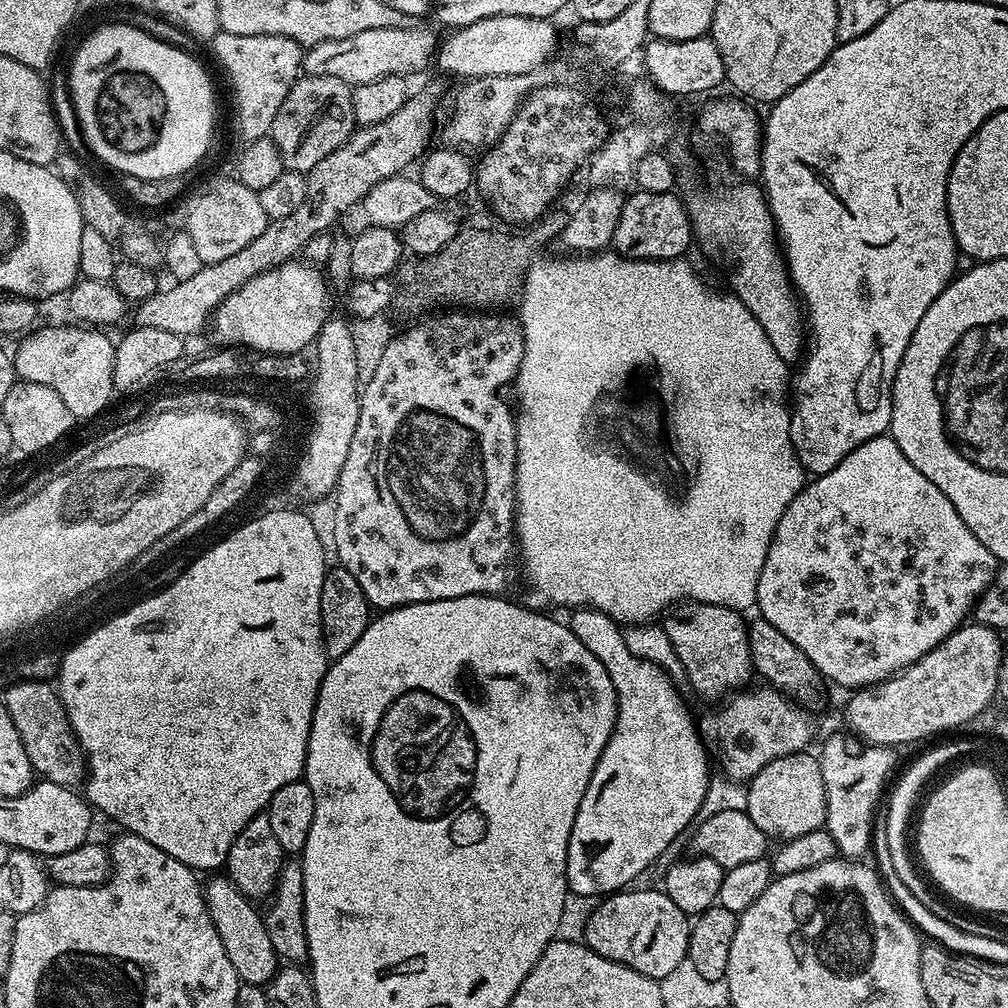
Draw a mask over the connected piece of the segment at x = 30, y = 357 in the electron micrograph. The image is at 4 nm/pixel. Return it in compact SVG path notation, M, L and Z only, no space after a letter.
M56 324L53 328L37 327L29 331L19 341L21 344L14 348L14 359L16 375L20 380L38 382L38 386L50 386L50 390L54 390L54 394L66 402L66 410L70 410L73 421L80 422L94 419L108 403L113 403L116 346L113 337L103 336L100 333L103 331L95 327L72 324Z

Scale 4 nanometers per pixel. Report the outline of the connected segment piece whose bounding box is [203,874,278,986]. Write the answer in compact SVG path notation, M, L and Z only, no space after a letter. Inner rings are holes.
M216 874L213 876L216 877L209 884L207 881L203 885L204 901L210 910L210 922L214 922L214 930L218 930L218 938L222 938L222 947L225 948L226 955L230 957L230 962L234 966L234 970L241 982L267 986L276 973L278 957L274 950L274 945L270 942L270 934L266 934L266 926L264 925L261 909L256 909L255 906L257 905L244 896L242 890L227 875Z

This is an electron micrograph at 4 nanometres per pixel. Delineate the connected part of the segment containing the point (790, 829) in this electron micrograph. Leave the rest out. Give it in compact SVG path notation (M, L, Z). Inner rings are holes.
M801 750L774 758L758 774L747 781L748 805L746 811L754 826L762 830L776 842L790 838L799 838L802 834L810 834L810 830L824 827L826 818L826 786L822 782L822 770L819 759L815 755L807 756L807 751Z

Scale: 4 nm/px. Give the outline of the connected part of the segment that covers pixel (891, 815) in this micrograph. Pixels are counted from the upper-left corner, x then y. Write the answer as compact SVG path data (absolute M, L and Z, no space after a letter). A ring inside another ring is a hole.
M962 739L954 742L950 742L948 744L942 744L930 751L926 754L922 755L920 758L916 759L904 772L901 776L900 780L897 782L892 794L889 793L888 799L890 798L888 805L886 805L886 814L887 814L887 841L890 853L890 861L894 867L894 872L898 875L899 880L901 880L902 884L905 884L908 891L914 895L919 902L922 902L922 905L926 906L928 910L932 911L932 913L936 914L936 916L940 916L942 919L946 919L946 921L951 922L956 925L960 929L970 932L970 934L978 934L978 936L986 936L990 939L996 939L998 941L1005 940L1006 934L1000 930L996 930L992 926L988 926L986 924L982 924L980 922L976 922L974 920L966 920L960 916L956 916L953 912L948 908L950 907L947 903L942 904L933 894L928 890L929 885L927 881L922 880L923 875L918 871L917 865L915 861L911 860L908 854L908 848L910 852L910 846L906 844L906 828L908 826L908 822L910 820L910 814L912 812L912 808L914 806L914 802L923 788L924 784L931 778L932 774L939 769L942 770L944 767L947 767L946 758L950 758L950 756L954 756L954 754L958 754L958 752L966 751L971 746L971 741L969 739Z

